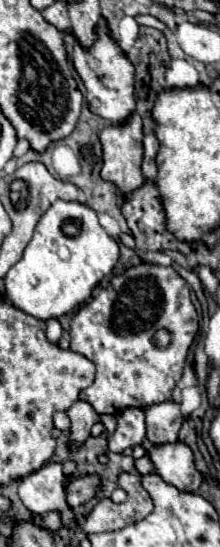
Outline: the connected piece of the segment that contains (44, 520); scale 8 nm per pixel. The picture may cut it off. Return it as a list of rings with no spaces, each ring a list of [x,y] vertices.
[[[47,512],[47,514],[39,516],[37,522],[47,530],[57,530],[59,528],[59,512]]]

